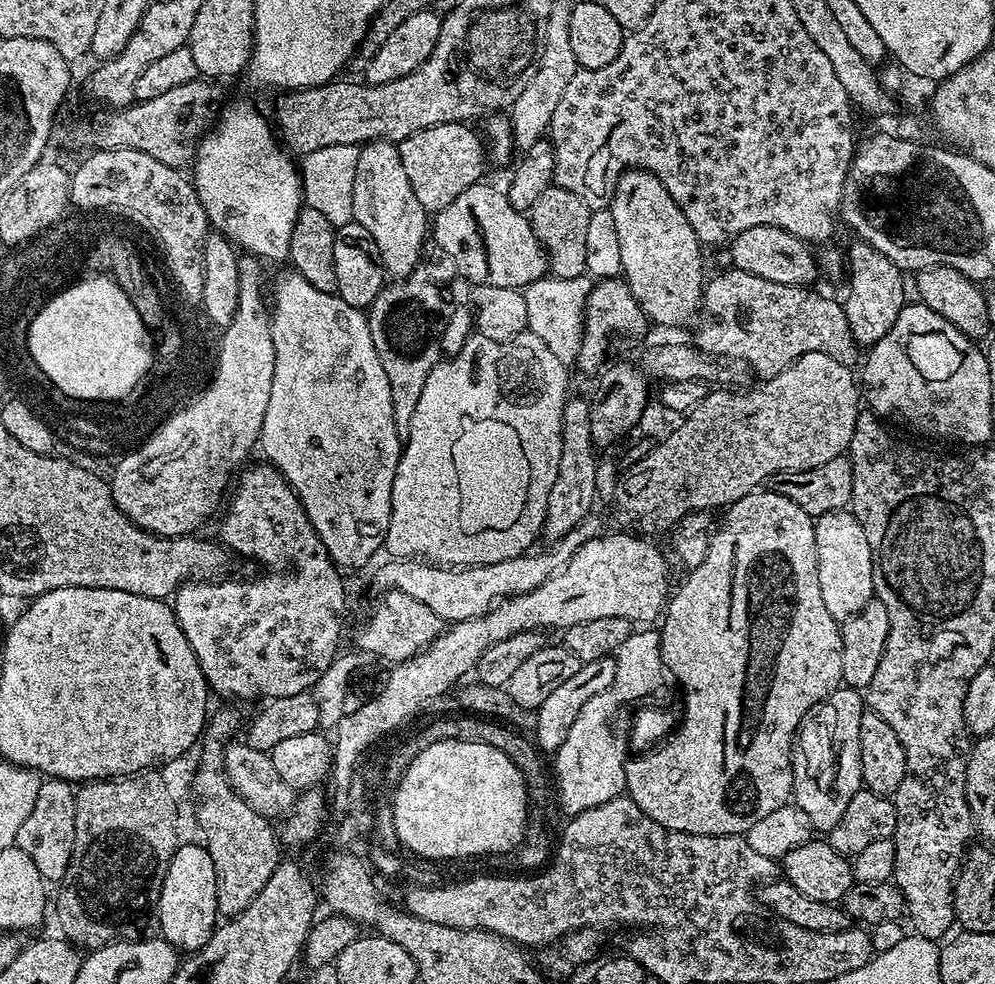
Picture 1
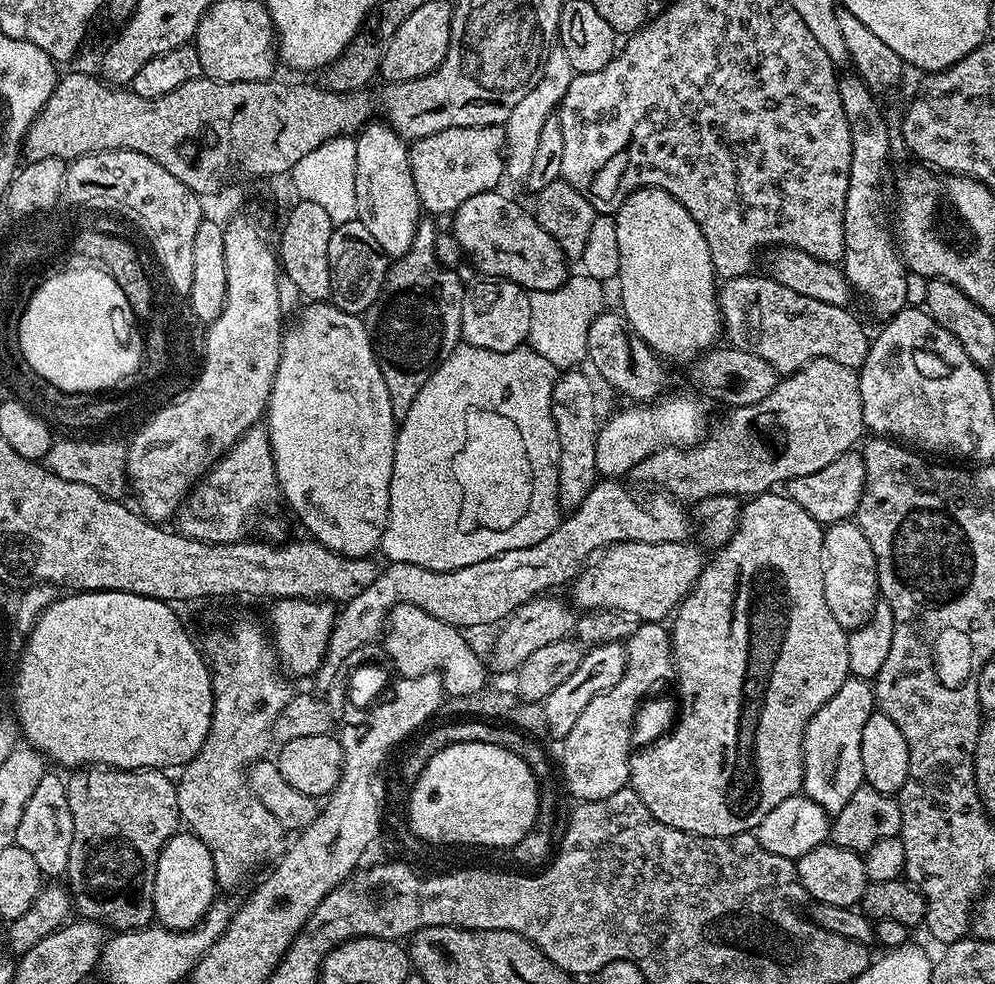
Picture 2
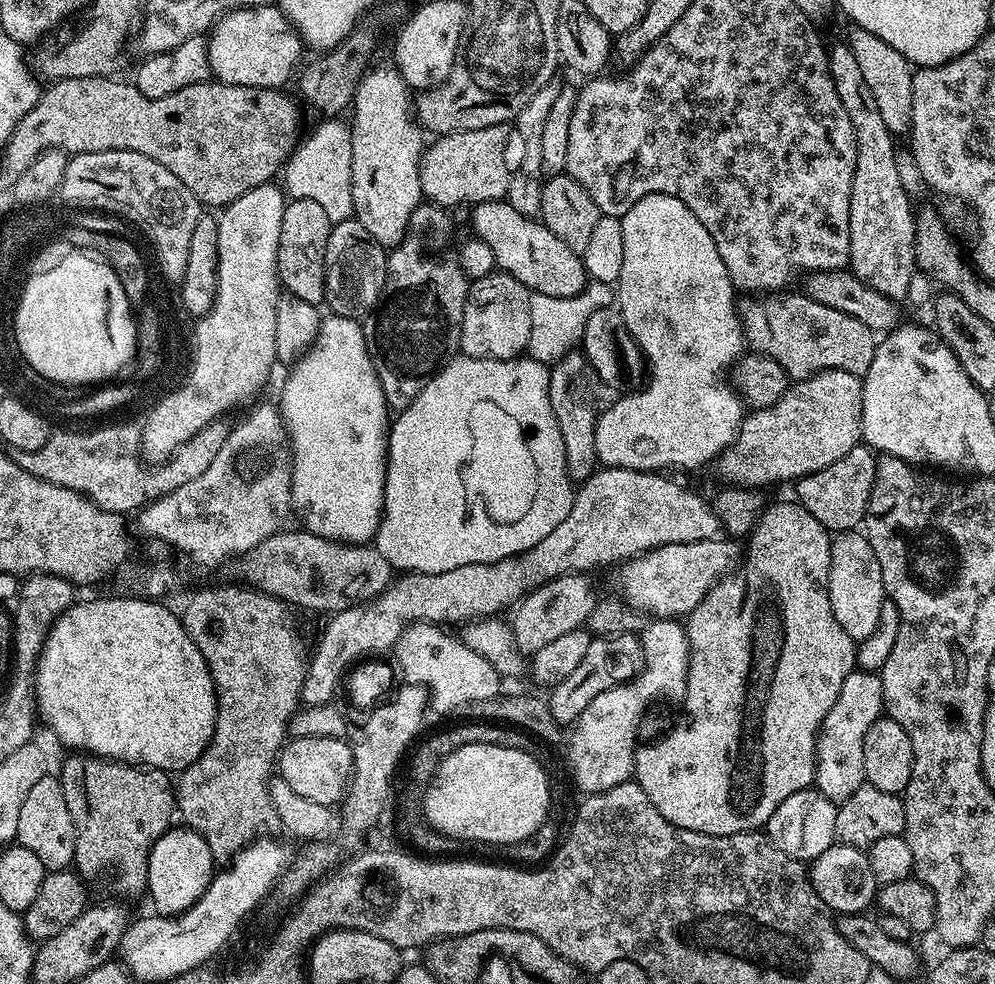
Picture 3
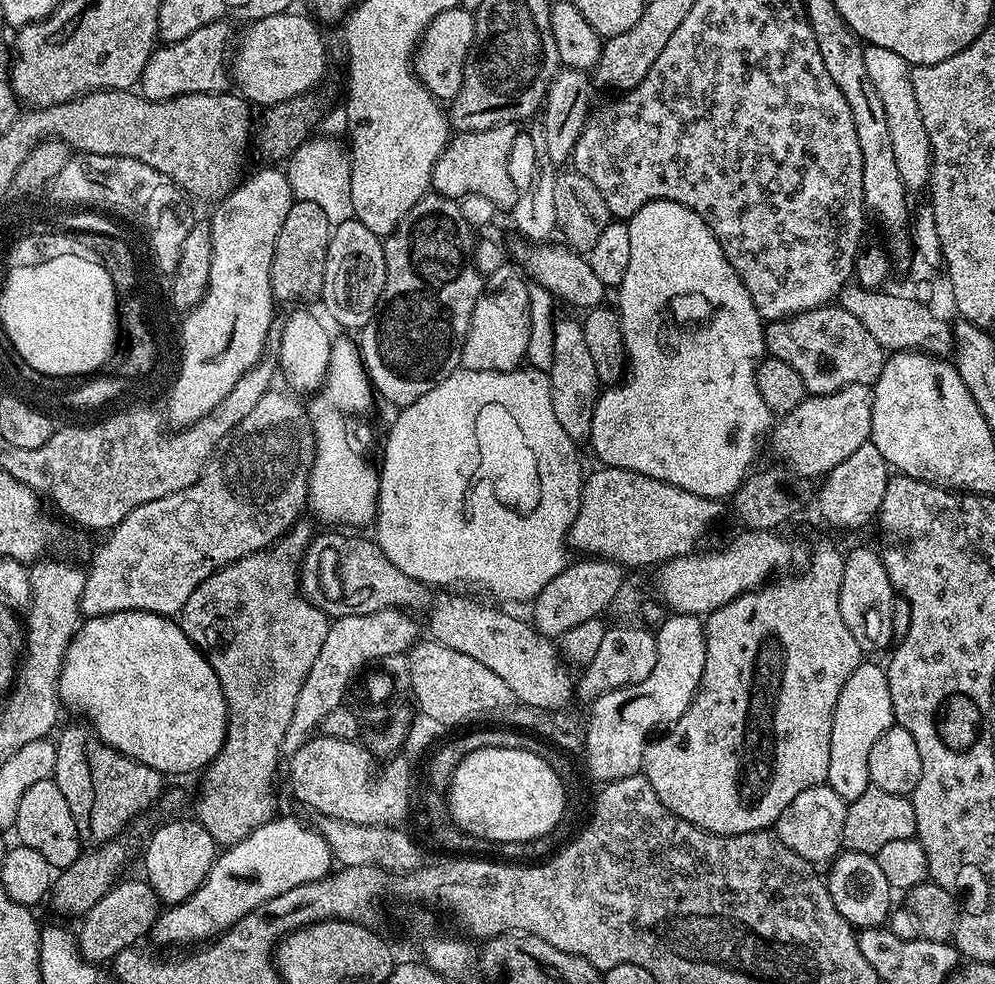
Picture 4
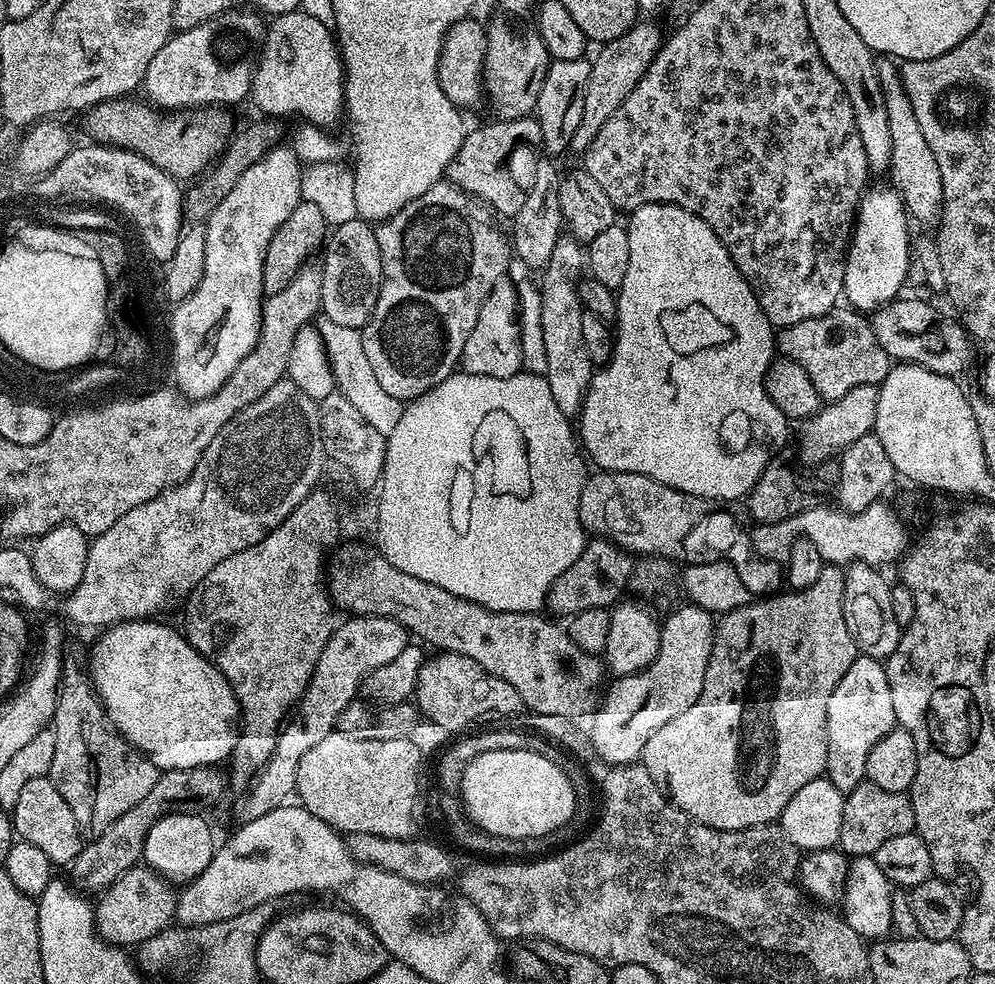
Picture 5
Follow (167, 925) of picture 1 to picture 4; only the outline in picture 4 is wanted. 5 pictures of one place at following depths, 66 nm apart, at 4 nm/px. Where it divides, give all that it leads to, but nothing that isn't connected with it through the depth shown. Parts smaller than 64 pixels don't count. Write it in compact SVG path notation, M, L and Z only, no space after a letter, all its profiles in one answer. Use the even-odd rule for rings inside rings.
M173 818L167 824L160 825L147 837L142 852L144 868L148 871L148 885L156 891L156 897L168 906L181 904L190 898L190 894L194 894L194 890L198 890L198 886L202 886L218 855L218 845L214 838L210 838L210 830L206 830L195 818L184 819Z

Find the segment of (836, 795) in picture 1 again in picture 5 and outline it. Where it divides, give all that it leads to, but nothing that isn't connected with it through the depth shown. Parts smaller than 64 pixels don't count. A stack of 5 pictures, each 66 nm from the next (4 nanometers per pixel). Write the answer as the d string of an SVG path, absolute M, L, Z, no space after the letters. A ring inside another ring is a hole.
M863 654L857 655L850 670L842 674L842 682L834 686L834 694L830 694L830 703L826 706L826 779L845 794L854 790L854 786L865 783L866 758L870 758L870 750L874 750L878 741L895 727L894 701L884 664Z

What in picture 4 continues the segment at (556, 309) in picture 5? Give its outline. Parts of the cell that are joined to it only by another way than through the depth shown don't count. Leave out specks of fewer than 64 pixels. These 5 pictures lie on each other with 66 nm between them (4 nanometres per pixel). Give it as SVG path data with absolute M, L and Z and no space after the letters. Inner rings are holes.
M572 316L559 317L553 326L553 364L547 371L550 382L550 402L562 430L577 442L588 440L590 422L594 416L596 397L602 391L602 383L594 368L593 358L586 346L583 326Z

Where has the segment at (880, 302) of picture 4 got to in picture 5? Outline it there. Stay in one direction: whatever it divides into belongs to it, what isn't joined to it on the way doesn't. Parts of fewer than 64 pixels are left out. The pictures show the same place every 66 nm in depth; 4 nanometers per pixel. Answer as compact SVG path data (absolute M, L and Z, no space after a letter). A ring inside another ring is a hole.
M897 298L884 304L871 313L870 323L874 330L874 338L878 338L878 346L886 350L888 359L902 364L917 364L926 370L934 370L934 374L959 377L959 372L964 372L972 364L972 347L974 341L964 330L964 325L957 322L951 315L943 316L932 304L924 300L904 300Z

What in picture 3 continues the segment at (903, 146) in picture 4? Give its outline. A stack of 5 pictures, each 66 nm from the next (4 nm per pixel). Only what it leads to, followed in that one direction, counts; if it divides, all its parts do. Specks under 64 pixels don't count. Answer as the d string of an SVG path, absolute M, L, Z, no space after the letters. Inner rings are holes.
M849 27L846 43L850 46L850 54L858 61L858 67L863 75L870 95L878 105L878 111L886 122L886 130L892 132L893 137L907 133L912 126L912 115L910 114L910 102L912 101L912 73L914 66L894 46L882 42L878 34L870 34L870 30Z

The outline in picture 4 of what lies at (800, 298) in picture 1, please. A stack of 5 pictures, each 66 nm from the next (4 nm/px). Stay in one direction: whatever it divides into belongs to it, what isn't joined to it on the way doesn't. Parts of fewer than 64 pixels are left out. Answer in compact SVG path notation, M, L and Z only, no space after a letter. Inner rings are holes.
M839 306L815 308L809 312L799 312L796 316L787 316L784 320L771 321L764 330L764 347L768 356L776 356L786 362L786 366L798 370L798 378L802 378L805 389L814 396L825 396L850 384L875 384L886 359L886 349L874 342L866 326L862 326L854 314Z

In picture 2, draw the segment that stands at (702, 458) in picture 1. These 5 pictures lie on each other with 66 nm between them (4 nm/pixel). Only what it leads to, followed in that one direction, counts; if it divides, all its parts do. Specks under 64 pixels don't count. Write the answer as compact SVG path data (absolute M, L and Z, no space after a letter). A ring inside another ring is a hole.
M830 358L812 360L806 367L783 377L762 402L733 408L727 414L729 416L718 421L716 429L713 432L711 429L699 442L691 446L660 448L654 455L647 456L634 469L634 476L648 484L657 484L660 487L657 489L681 502L695 502L716 494L751 498L783 485L790 478L814 474L814 470L830 466L834 458L853 451L866 432L860 377L853 369L842 366L842 362Z

